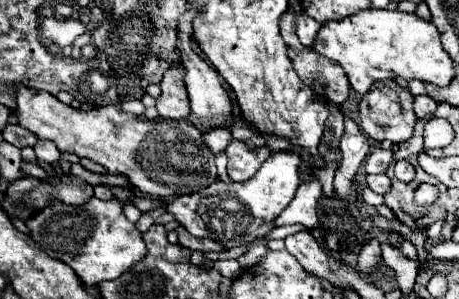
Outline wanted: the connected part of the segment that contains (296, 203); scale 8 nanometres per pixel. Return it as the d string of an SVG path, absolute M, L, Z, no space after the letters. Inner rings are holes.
M312 175L308 181L304 181L298 187L296 197L288 205L288 209L282 211L276 225L300 223L306 229L318 229L318 227L322 229L322 221L318 217L318 201L320 199L322 199L322 185L320 185L318 177Z

